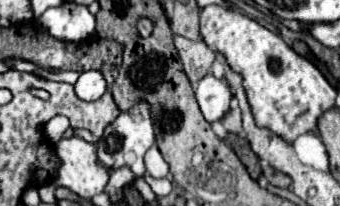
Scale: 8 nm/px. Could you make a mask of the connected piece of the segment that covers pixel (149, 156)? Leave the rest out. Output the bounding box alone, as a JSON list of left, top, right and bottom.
[144,144,168,178]

